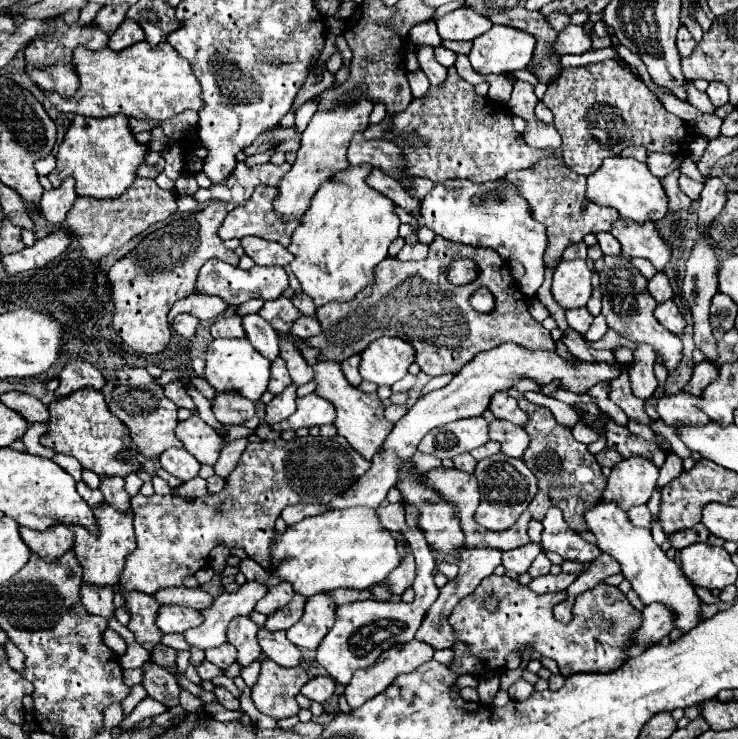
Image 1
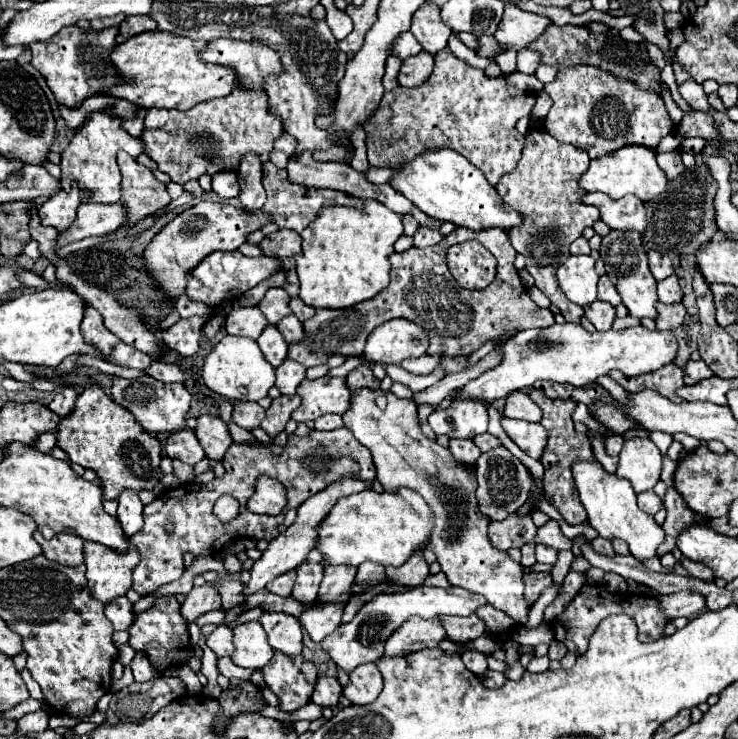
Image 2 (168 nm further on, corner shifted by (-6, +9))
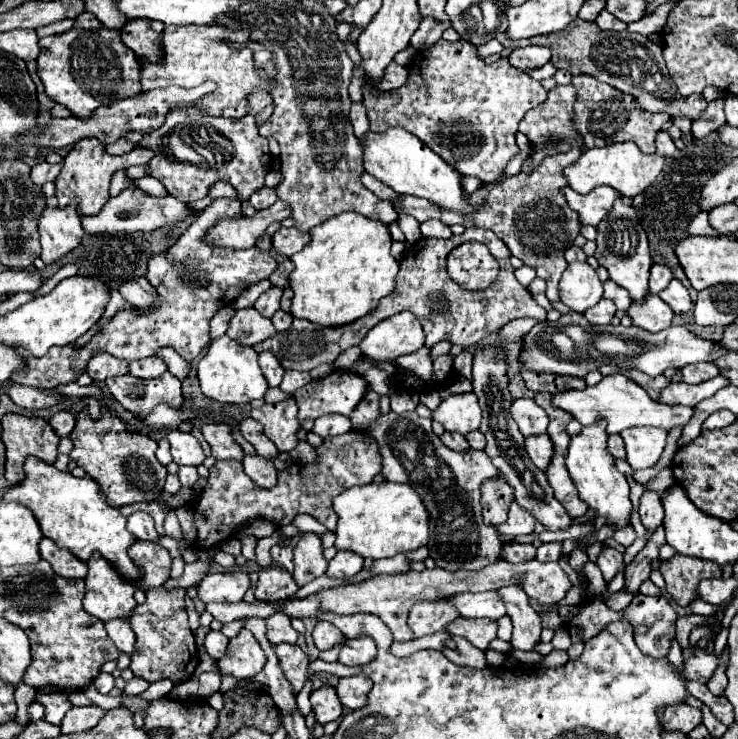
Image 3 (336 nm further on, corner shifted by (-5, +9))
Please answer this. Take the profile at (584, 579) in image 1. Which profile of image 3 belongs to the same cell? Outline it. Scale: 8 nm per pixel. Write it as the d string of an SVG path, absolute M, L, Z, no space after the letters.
M626 527L626 529L616 531L616 533L614 533L614 539L616 539L616 543L620 543L622 547L630 547L630 545L634 543L634 539L636 539L636 533L634 533L632 527Z

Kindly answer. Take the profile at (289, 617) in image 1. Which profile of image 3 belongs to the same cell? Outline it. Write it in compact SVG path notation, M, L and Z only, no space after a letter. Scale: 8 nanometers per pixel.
M302 533L294 545L294 581L298 587L324 575L328 563L322 555L322 541L314 533Z

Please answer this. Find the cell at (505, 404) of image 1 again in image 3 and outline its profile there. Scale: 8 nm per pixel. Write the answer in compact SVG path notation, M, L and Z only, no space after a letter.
M514 399L510 413L524 437L546 433L548 415L538 403L534 403L534 399Z

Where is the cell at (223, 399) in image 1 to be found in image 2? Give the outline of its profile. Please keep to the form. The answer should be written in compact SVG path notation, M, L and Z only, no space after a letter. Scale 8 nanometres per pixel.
M233 403L233 421L247 429L253 431L261 425L265 415L265 409L259 403Z

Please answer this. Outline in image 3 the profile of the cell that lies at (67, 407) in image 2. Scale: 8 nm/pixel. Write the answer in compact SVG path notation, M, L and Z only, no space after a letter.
M62 409L62 411L58 411L58 413L54 413L50 417L50 425L60 437L68 437L72 433L72 429L74 429L74 423L76 423L74 413L66 411L66 409Z

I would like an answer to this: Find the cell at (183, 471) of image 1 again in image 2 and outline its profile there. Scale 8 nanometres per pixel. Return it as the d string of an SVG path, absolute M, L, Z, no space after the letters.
M191 429L171 433L167 439L167 445L165 445L165 453L171 459L179 459L187 465L195 465L205 457L205 451L199 445L199 441Z

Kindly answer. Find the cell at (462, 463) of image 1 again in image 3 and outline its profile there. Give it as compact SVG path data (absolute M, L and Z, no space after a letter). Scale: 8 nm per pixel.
M444 433L442 437L440 437L450 449L456 449L456 451L468 451L470 449L470 445L466 443L466 439L462 437L462 435L456 435L456 433Z

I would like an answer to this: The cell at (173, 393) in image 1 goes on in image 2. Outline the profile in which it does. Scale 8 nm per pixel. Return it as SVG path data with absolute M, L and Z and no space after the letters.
M153 361L147 369L145 369L147 375L155 377L157 381L163 381L163 383L181 383L183 381L183 375L181 375L181 369L177 365L171 365L171 363L163 363L163 361Z

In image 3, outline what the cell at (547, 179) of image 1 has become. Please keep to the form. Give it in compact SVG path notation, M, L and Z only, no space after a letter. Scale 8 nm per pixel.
M532 147L528 151L526 161L522 163L522 169L514 177L506 177L502 183L488 183L482 185L478 191L470 195L472 203L478 203L480 209L474 215L460 215L452 211L442 211L440 207L434 207L426 199L418 199L412 195L400 195L398 203L406 215L416 217L420 223L428 219L438 219L444 225L460 223L464 227L484 227L492 229L510 249L510 253L524 261L524 265L534 267L536 275L546 281L546 297L550 301L558 299L558 283L562 277L562 271L566 269L564 251L572 245L572 241L578 237L582 229L582 221L578 219L578 213L572 211L562 195L562 189L568 185L564 177L564 169L572 163L576 163L582 155L580 147L574 147L566 153L548 155L540 165L532 159Z

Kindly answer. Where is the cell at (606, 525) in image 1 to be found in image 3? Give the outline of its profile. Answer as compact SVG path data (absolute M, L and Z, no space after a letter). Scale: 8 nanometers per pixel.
M600 421L596 425L588 425L582 429L580 435L572 437L568 455L566 455L566 467L570 471L570 477L578 489L580 499L596 511L596 517L606 517L606 527L612 531L624 529L630 525L632 517L632 501L628 499L630 487L626 483L626 477L616 469L614 457L606 449L606 423Z

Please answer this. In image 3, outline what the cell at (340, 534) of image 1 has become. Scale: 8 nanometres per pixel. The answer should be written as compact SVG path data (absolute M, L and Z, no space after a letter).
M370 483L342 491L334 499L338 515L336 543L338 551L352 551L360 557L384 559L398 553L420 549L428 541L428 511L418 493L404 483Z

